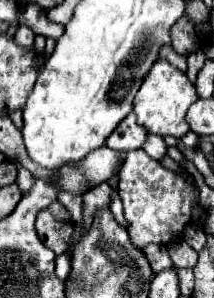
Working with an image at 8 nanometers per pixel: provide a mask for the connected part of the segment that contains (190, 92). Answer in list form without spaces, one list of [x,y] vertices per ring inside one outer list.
[[[158,60],[150,74],[144,78],[144,84],[140,86],[136,98],[134,98],[134,112],[138,116],[138,122],[148,128],[150,132],[158,134],[158,136],[174,136],[180,138],[184,134],[190,132],[184,116],[186,110],[190,108],[190,104],[194,104],[198,100],[194,84],[188,80],[188,76],[184,72],[180,72],[178,68],[174,68],[172,64],[168,64],[166,60]]]

